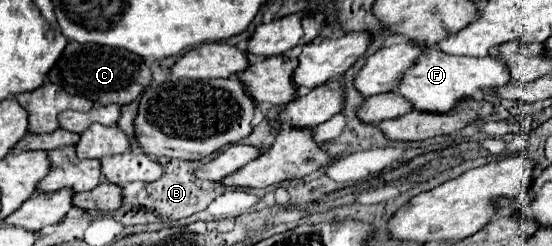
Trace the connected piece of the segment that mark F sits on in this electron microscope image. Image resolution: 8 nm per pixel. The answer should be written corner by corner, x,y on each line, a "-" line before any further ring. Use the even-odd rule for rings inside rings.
430,46
428,52
416,60
416,64
406,72
406,76
400,82
398,94
406,96
416,110
422,112
448,112
452,110
460,100
478,96
486,88
500,88
508,84
510,70
508,64
496,56
484,56
484,58
470,58
470,56
450,56
442,52
438,46

